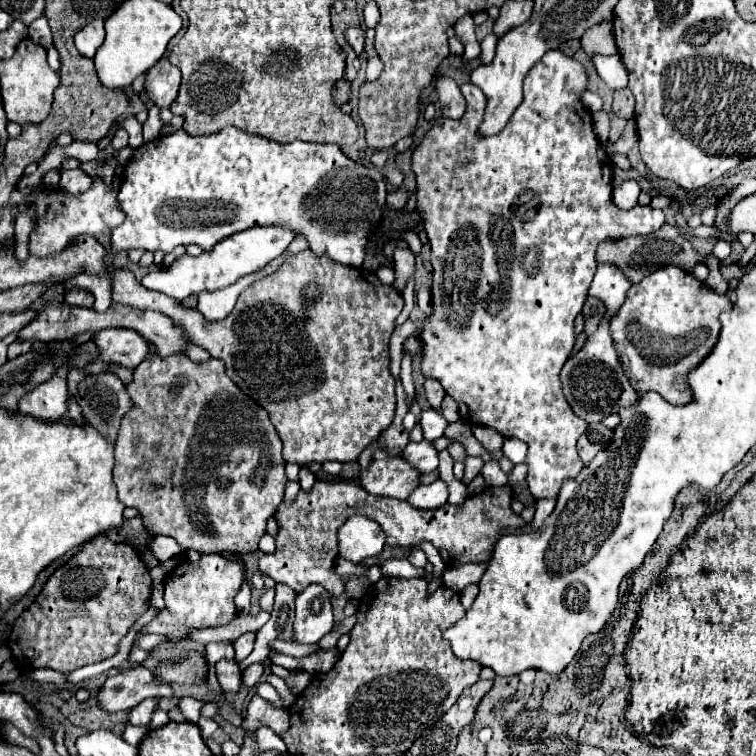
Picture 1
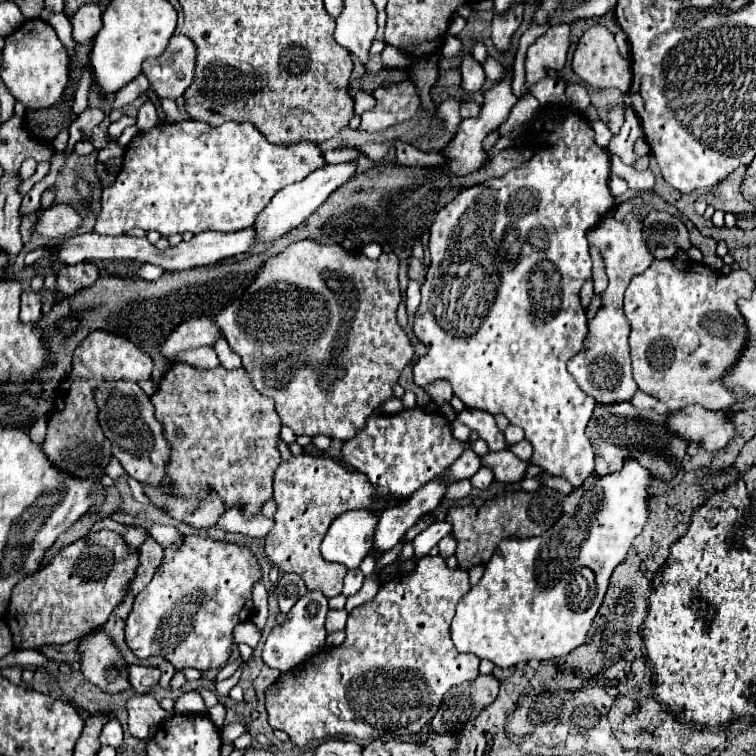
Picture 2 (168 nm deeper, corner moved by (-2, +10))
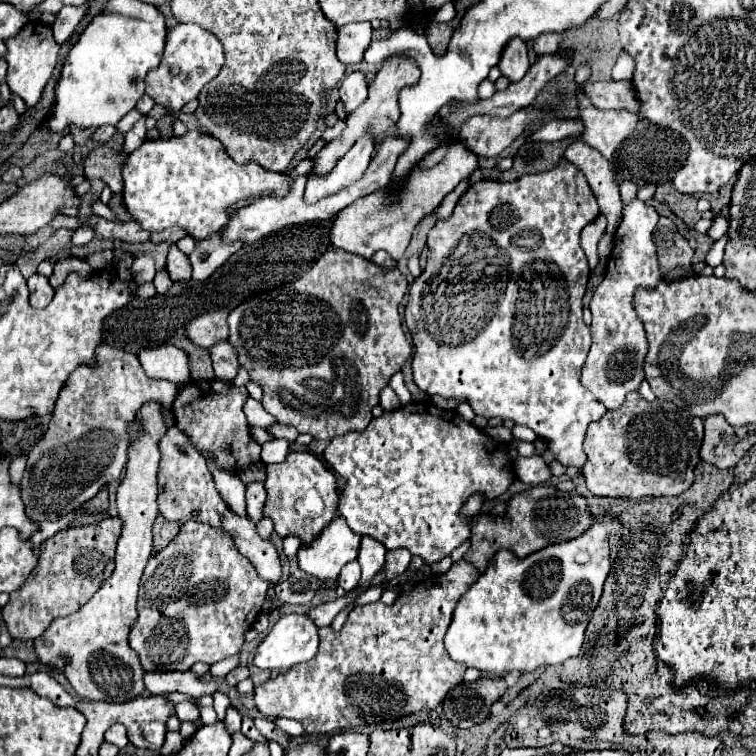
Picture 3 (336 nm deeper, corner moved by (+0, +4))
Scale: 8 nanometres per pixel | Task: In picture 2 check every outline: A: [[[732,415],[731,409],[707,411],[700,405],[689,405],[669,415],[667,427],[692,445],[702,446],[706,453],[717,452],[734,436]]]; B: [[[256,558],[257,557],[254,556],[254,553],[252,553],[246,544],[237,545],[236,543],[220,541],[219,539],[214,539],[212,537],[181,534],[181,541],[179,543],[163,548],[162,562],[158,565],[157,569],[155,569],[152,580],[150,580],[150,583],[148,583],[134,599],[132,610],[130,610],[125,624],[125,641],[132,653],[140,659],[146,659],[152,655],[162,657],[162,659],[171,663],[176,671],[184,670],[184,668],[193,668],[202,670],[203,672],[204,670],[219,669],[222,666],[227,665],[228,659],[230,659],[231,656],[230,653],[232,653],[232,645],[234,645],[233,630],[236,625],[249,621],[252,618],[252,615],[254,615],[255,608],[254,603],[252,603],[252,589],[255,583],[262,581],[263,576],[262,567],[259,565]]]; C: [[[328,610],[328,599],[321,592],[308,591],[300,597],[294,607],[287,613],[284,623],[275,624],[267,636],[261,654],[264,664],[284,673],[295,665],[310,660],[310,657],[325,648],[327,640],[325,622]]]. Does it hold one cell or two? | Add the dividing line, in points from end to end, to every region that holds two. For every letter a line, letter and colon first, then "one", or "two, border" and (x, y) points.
A: one
B: one
C: one

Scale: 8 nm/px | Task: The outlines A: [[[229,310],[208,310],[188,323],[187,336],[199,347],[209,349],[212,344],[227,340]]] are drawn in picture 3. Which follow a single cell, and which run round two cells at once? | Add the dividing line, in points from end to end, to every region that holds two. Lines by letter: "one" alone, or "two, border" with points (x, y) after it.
A: one

